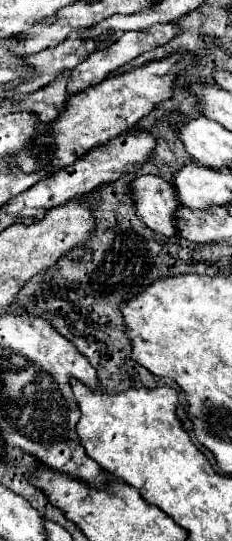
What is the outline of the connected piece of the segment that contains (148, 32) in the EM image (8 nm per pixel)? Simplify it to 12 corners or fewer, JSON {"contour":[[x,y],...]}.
{"contour":[[179,24],[123,32],[71,70],[67,92],[99,84],[139,54],[179,36]]}

